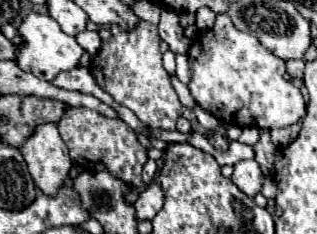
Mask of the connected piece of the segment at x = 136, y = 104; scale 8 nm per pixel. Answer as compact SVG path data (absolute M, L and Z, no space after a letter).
M140 21L134 31L120 31L118 27L112 27L112 39L102 43L102 49L92 61L92 75L118 105L128 107L144 125L176 129L176 121L184 107L178 101L168 71L162 67L160 37L156 25Z

